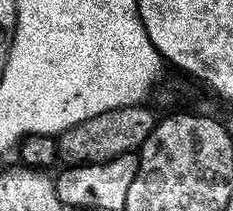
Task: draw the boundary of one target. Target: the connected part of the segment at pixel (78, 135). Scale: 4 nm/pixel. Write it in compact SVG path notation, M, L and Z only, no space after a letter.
M141 104L102 112L102 116L94 116L64 131L56 143L59 161L64 164L99 164L139 151L158 121L157 115L152 115L148 108L147 105Z

